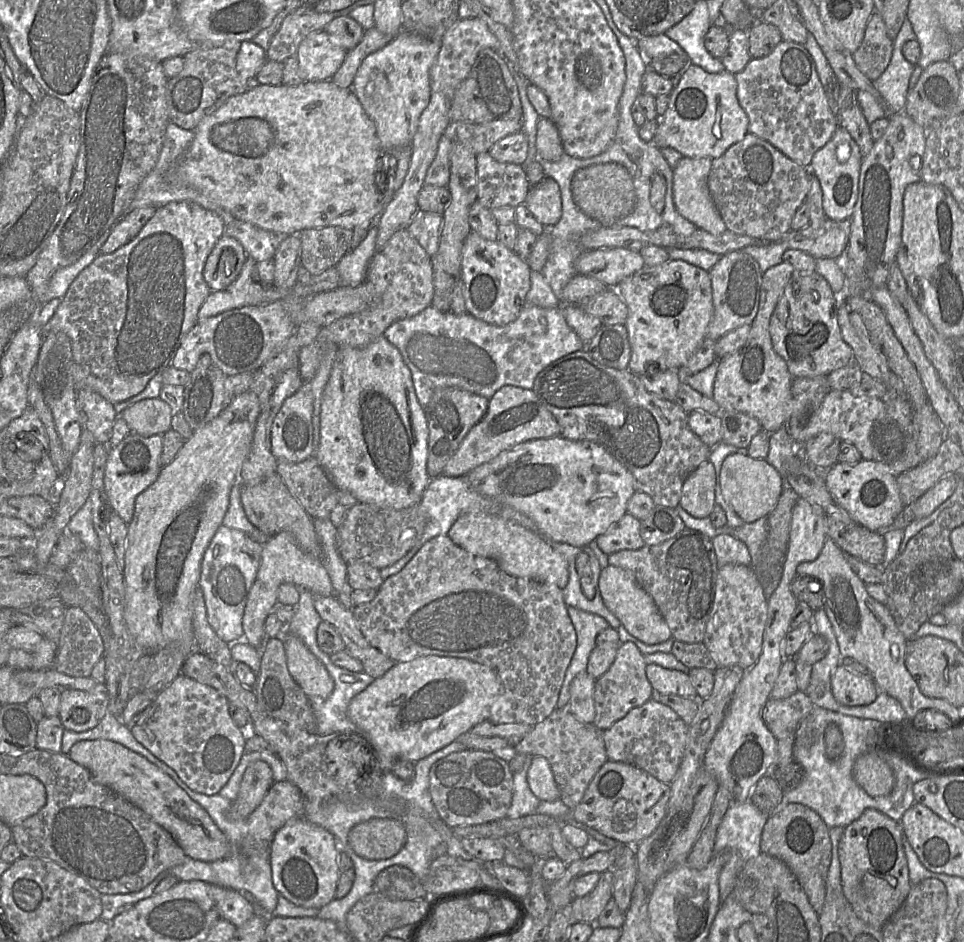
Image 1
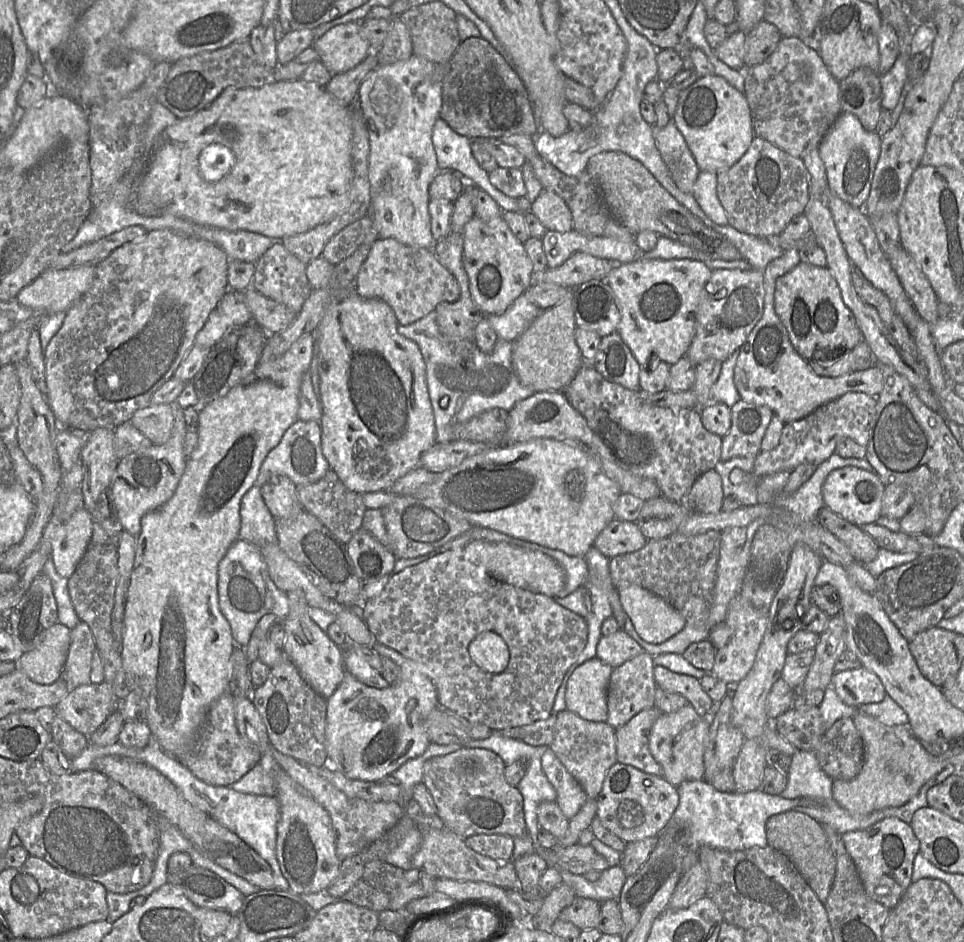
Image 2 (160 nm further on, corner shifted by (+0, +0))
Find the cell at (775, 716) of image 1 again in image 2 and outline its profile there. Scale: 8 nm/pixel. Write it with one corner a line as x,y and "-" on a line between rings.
791,707
772,722
774,729
782,738
798,750
814,753
821,769
831,779
849,781
859,774
864,760
864,747
852,718
838,719
826,729
818,707
809,709

